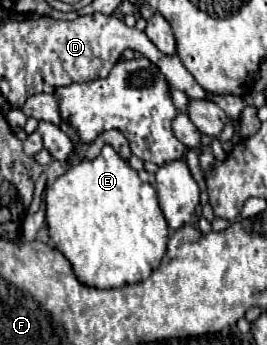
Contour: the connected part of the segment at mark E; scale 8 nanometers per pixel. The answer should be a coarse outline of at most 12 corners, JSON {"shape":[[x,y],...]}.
{"shape":[[111,148],[45,188],[79,282],[121,288],[165,256],[151,184]]}

